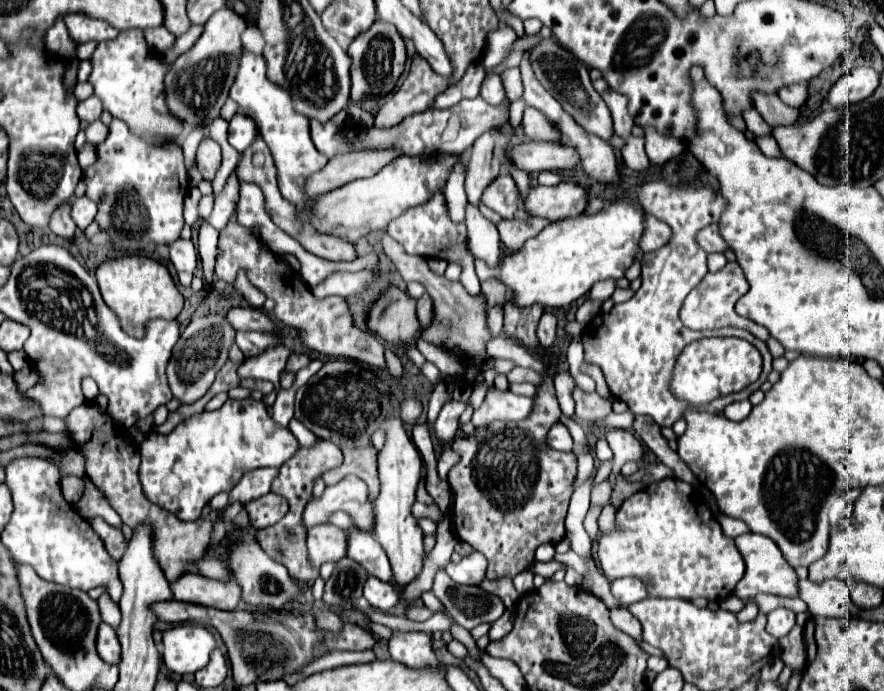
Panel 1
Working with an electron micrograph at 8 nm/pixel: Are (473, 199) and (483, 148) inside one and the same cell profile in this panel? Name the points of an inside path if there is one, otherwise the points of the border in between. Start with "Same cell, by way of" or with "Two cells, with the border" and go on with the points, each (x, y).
Same cell, by way of (473, 174)

